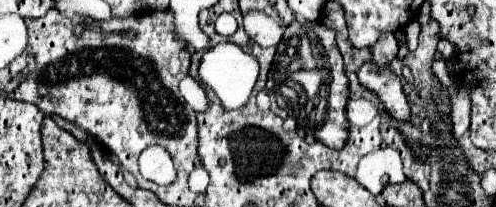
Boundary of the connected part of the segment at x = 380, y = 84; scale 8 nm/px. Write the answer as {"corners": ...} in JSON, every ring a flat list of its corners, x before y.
{"corners":[[366,62,358,70,358,80,364,88,380,98,386,112,398,122,410,122,410,106,402,92,402,80,390,68,376,68,372,62]]}

